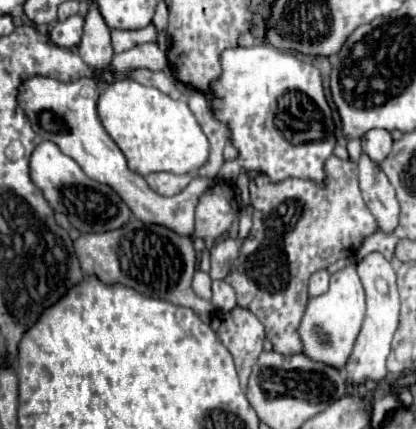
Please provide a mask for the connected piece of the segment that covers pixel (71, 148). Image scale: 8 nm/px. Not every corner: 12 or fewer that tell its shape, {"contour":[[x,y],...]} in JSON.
{"contour":[[94,79],[18,87],[32,129],[144,223],[192,235],[212,179],[162,197],[104,131]]}

